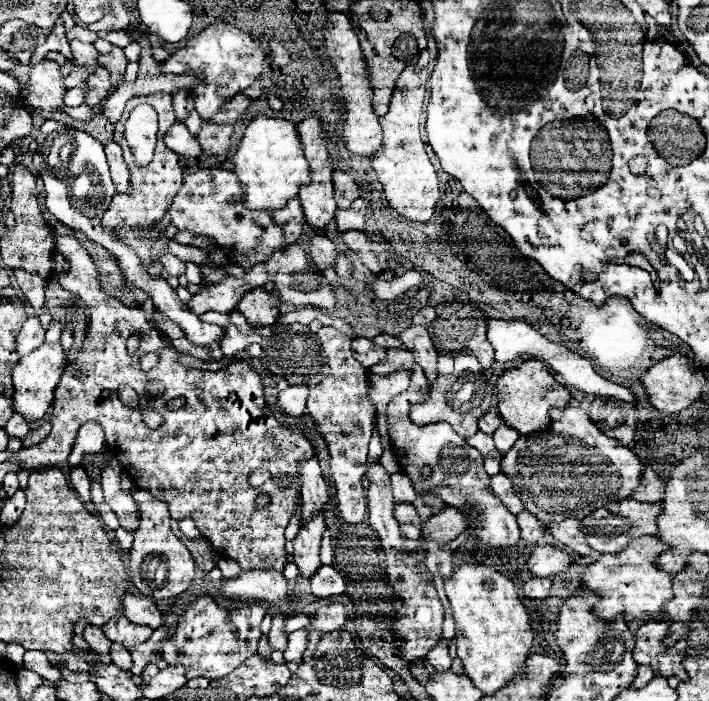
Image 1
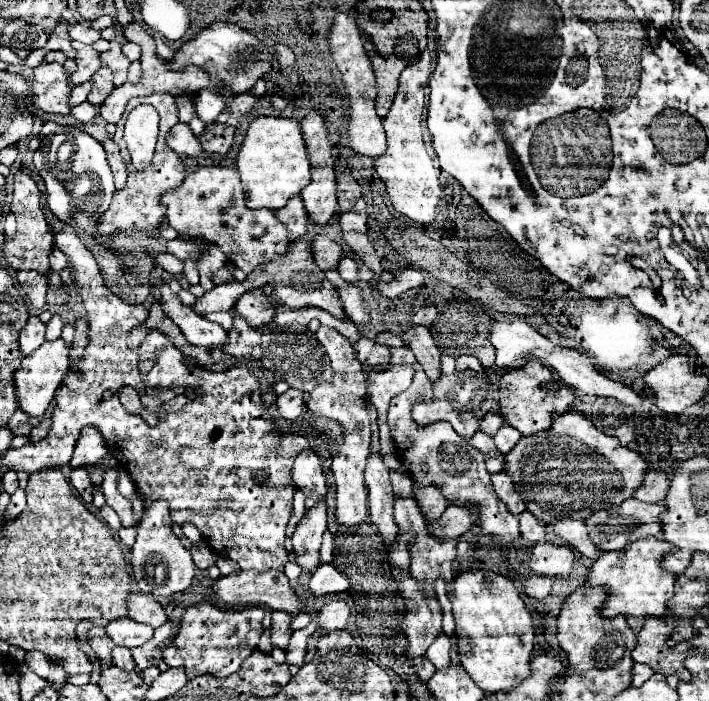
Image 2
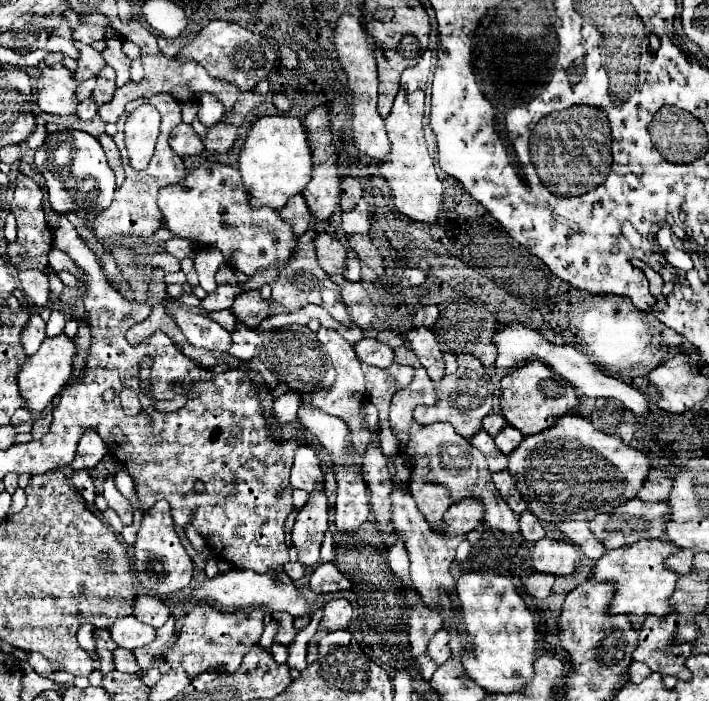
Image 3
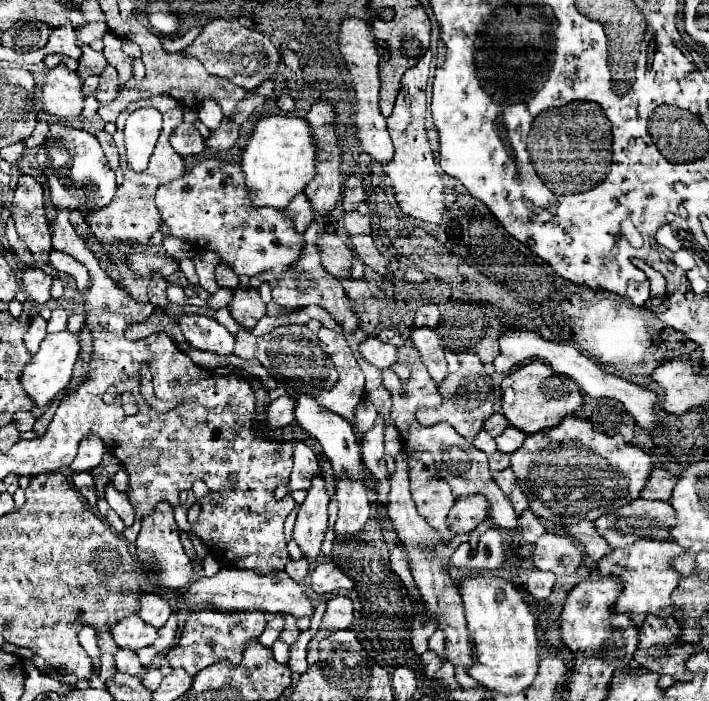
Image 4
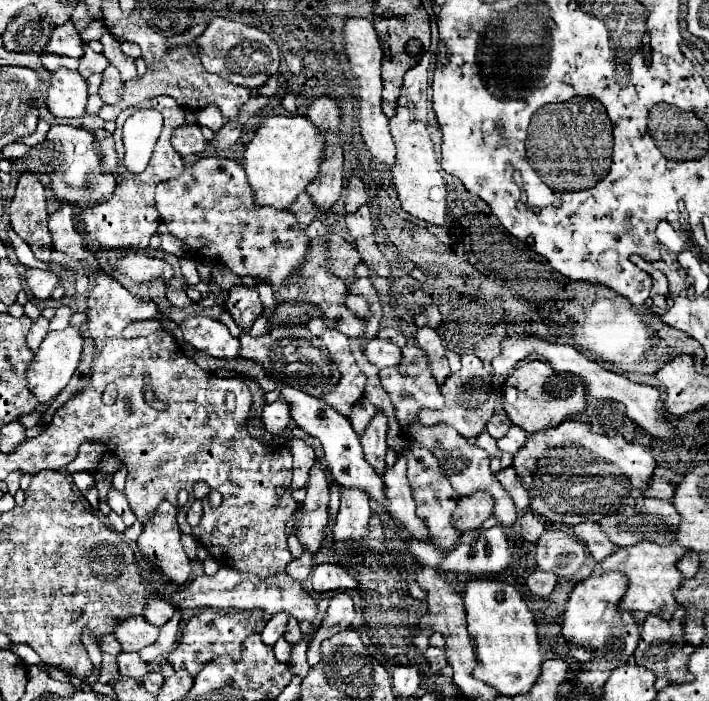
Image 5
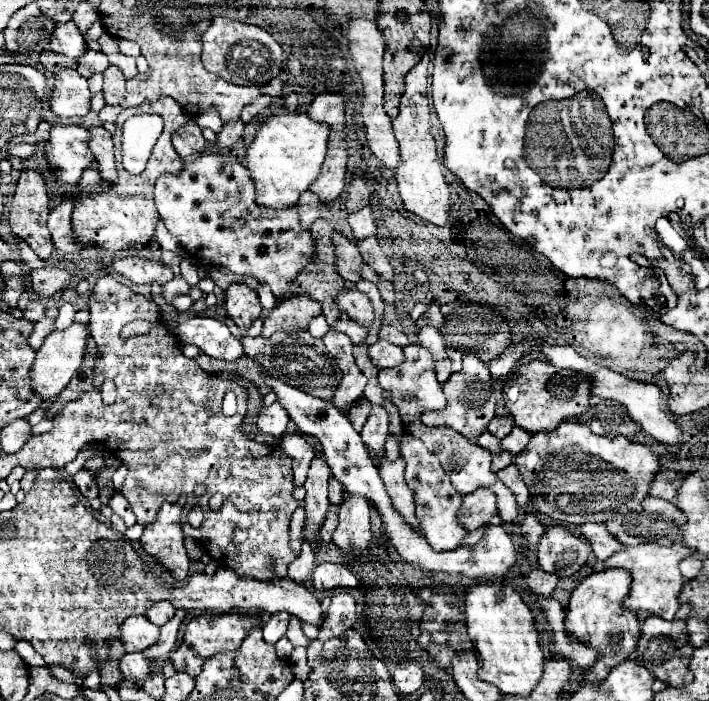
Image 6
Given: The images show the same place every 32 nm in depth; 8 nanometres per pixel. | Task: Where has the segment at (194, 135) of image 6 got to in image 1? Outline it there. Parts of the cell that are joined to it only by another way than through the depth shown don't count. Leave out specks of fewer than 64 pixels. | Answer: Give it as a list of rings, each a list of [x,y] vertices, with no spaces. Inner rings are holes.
[[[176,122],[164,136],[164,144],[184,158],[196,158],[202,154],[202,148],[198,140],[188,132],[188,128],[182,122]]]

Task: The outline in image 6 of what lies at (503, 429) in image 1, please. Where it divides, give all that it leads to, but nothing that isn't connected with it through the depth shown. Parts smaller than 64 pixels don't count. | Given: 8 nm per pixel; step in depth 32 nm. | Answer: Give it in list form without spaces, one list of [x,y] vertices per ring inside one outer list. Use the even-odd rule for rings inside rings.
[[[514,426],[512,428],[512,432],[506,436],[506,438],[502,438],[502,448],[504,450],[508,450],[508,452],[512,452],[512,454],[520,454],[526,446],[528,446],[528,440],[530,440],[530,432],[524,432],[524,428],[520,428],[520,426]]]

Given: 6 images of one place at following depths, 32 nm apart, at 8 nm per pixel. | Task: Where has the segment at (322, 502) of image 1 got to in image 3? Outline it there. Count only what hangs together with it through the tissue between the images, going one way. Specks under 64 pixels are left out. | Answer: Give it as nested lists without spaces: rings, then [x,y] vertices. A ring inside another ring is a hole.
[[[306,444],[298,446],[296,456],[294,456],[290,486],[312,492],[316,488],[316,484],[322,482],[322,480],[324,480],[324,474],[320,470],[320,460],[314,454],[314,450]]]

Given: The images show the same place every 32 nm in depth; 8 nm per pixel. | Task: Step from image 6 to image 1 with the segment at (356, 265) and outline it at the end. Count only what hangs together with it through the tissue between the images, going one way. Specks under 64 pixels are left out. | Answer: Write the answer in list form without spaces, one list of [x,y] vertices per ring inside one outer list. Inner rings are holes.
[[[318,234],[318,236],[312,236],[312,240],[308,244],[308,256],[314,262],[314,266],[320,268],[320,270],[334,268],[334,260],[338,256],[338,248],[330,238]]]

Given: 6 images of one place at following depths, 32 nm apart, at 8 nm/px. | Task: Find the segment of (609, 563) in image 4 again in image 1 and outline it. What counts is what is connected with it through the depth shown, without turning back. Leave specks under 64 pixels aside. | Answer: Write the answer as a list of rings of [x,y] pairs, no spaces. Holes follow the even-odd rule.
[[[642,536],[640,540],[630,542],[622,552],[602,554],[596,562],[592,562],[586,568],[582,580],[588,590],[602,596],[602,600],[594,606],[596,616],[602,620],[614,620],[616,616],[636,620],[660,618],[662,604],[673,598],[672,576],[654,562],[664,550],[670,550],[668,544],[656,536]]]

